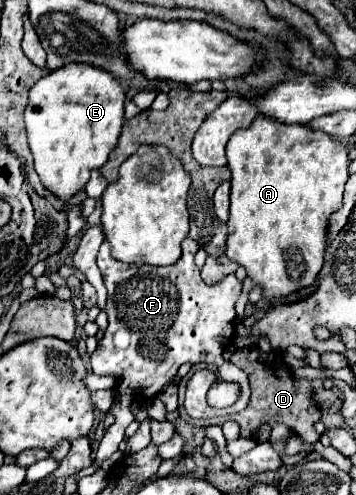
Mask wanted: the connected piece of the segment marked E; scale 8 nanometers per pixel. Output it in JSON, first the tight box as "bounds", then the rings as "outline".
{"bounds":[25,64,125,202],"outline":[[[69,64],[59,68],[31,88],[25,108],[29,148],[31,152],[35,148],[35,170],[41,168],[39,178],[43,186],[61,202],[67,202],[81,192],[89,182],[89,172],[107,162],[125,122],[123,104],[125,92],[117,80],[105,70],[89,64]]]}

